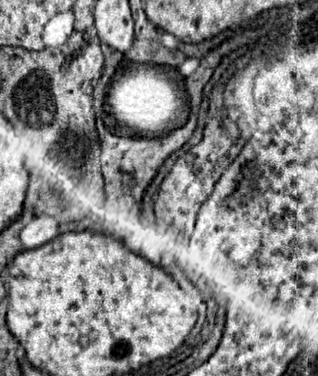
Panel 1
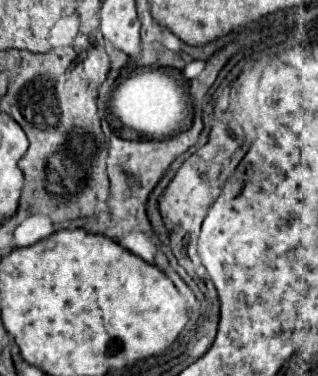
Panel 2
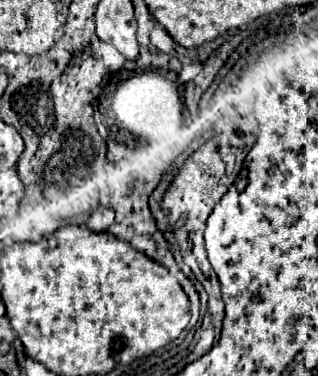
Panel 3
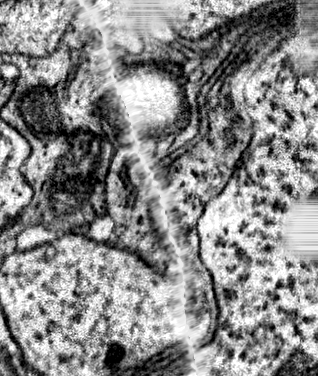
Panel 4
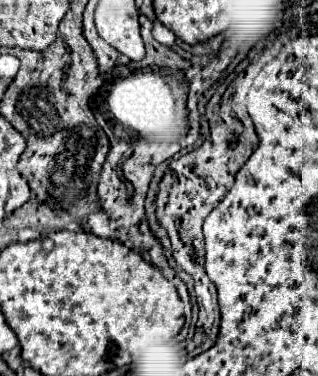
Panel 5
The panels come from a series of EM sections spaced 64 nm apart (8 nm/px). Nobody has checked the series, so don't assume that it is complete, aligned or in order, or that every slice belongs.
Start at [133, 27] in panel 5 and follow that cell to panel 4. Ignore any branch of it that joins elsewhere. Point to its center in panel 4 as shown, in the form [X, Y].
[116, 14]

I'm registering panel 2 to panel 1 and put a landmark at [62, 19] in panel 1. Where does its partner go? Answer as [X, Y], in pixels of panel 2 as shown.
[67, 22]

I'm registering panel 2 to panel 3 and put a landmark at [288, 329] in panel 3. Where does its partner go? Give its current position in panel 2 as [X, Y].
[284, 332]

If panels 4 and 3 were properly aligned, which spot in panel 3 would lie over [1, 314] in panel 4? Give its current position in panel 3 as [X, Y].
[3, 306]

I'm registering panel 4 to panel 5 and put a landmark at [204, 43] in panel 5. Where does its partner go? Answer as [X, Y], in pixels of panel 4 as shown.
[202, 38]

